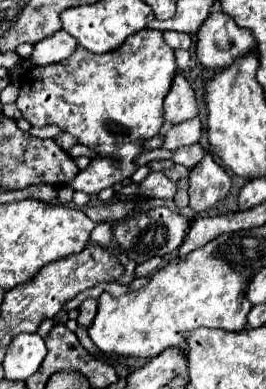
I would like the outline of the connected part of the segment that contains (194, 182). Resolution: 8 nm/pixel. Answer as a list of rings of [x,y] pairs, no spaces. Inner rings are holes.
[[[209,152],[189,172],[189,206],[197,214],[205,214],[219,200],[223,200],[231,188],[231,178],[225,168],[219,166]]]

